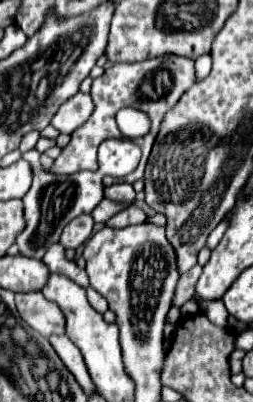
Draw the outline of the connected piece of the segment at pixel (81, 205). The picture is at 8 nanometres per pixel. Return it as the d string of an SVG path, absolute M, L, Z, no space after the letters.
M36 149L22 153L34 169L34 181L30 191L24 195L24 215L26 215L26 229L18 235L16 245L20 247L22 255L42 257L46 249L58 243L62 229L78 215L92 213L94 207L104 199L104 183L100 171L80 171L76 175L52 175L46 173L40 165L40 153Z

